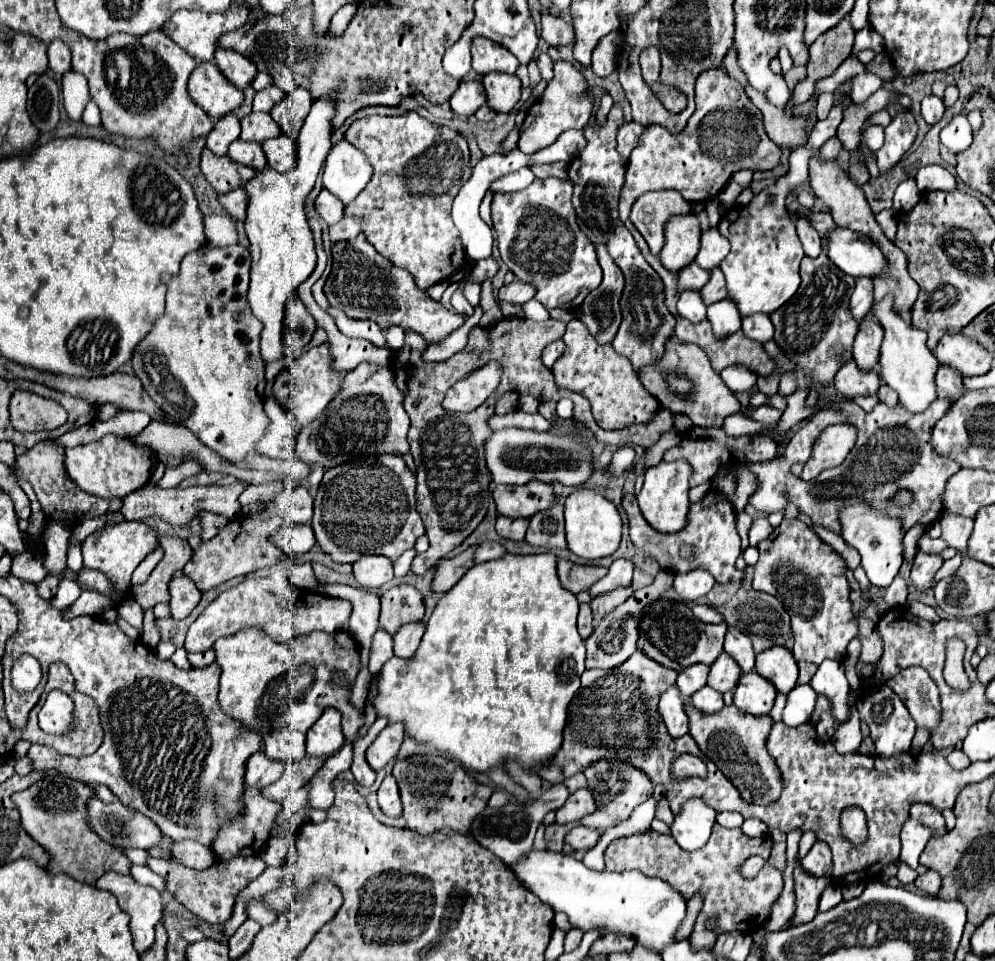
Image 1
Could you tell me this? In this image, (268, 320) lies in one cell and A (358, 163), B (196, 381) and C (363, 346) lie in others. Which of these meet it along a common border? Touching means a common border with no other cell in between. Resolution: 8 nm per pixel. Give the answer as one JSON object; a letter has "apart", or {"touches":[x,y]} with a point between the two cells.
{"A":{"touches":[326,157]},"B":{"touches":[251,309]},"C":{"touches":[308,277]}}

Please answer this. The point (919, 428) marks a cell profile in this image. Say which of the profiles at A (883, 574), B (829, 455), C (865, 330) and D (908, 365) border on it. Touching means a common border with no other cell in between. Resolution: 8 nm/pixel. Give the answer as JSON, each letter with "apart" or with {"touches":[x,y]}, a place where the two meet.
{"A":{"touches":[852,504]},"B":{"touches":[817,439]},"C":"apart","D":{"touches":[919,411]}}

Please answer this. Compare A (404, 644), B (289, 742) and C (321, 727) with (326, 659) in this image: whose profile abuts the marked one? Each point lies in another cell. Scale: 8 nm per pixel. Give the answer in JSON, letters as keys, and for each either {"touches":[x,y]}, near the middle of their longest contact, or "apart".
{"A":"apart","B":{"touches":[286,727]},"C":{"touches":[340,722]}}

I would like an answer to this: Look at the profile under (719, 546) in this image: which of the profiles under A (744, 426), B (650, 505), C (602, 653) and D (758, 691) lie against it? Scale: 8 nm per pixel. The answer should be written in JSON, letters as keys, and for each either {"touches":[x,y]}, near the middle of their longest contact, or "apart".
{"A":"apart","B":{"touches":[656,529]},"C":{"touches":[669,570]},"D":"apart"}

